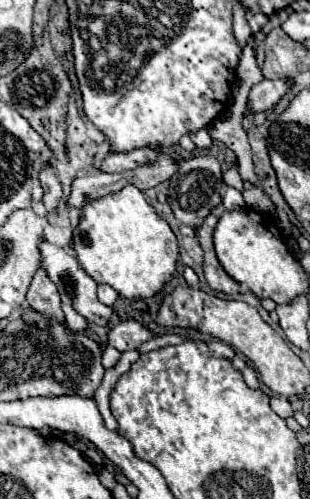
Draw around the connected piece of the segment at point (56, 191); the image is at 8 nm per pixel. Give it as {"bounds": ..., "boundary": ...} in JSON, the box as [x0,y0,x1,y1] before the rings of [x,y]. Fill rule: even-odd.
{"bounds":[39,165,63,211],"boundary":[[[45,165],[45,169],[41,169],[41,173],[39,173],[39,181],[41,181],[41,187],[43,187],[43,203],[45,203],[47,211],[51,211],[51,209],[57,207],[59,199],[63,197],[61,183],[57,179],[55,167],[53,165]]]}

